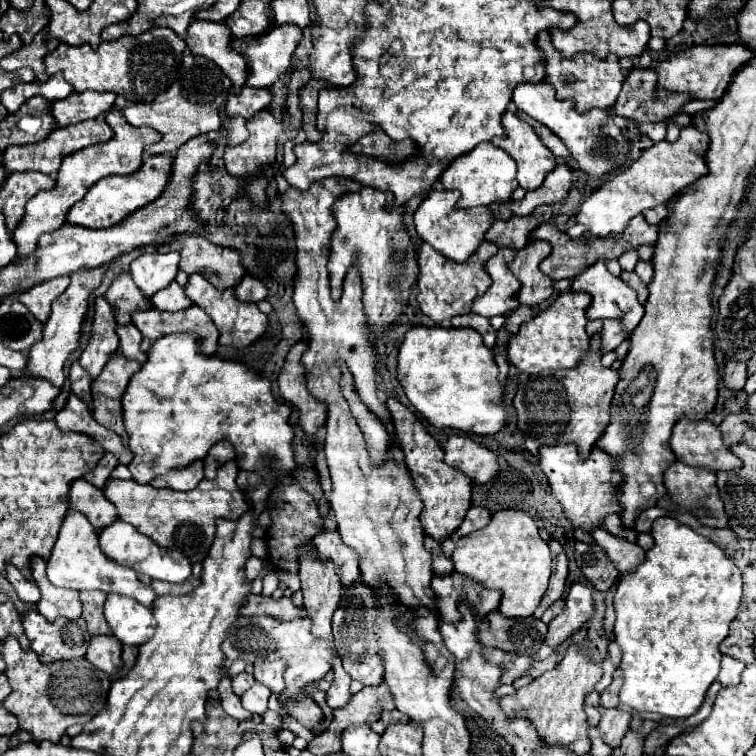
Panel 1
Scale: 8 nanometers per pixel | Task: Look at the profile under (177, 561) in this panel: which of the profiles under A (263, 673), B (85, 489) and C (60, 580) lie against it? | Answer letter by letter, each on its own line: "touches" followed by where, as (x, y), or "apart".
A: apart
B: touches (108, 525)
C: touches (112, 558)

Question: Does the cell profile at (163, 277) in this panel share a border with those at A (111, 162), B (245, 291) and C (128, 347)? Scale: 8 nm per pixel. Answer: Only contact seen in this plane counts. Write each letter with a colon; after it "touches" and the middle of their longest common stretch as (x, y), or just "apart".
A: apart
B: apart
C: apart

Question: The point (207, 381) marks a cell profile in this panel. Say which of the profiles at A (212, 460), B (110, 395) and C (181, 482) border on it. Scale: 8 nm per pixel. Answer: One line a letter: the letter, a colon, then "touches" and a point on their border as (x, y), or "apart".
A: touches (225, 441)
B: touches (122, 405)
C: touches (174, 469)

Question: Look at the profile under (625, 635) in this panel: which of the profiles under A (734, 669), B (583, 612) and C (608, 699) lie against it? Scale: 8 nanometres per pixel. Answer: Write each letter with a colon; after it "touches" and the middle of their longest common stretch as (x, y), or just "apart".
A: touches (719, 667)
B: apart
C: touches (622, 684)

